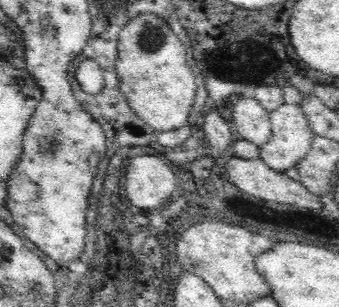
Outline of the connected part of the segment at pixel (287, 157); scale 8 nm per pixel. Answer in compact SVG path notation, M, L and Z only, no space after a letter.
M284 103L270 112L272 138L260 146L260 157L270 168L285 171L297 167L308 154L315 136L301 105Z

